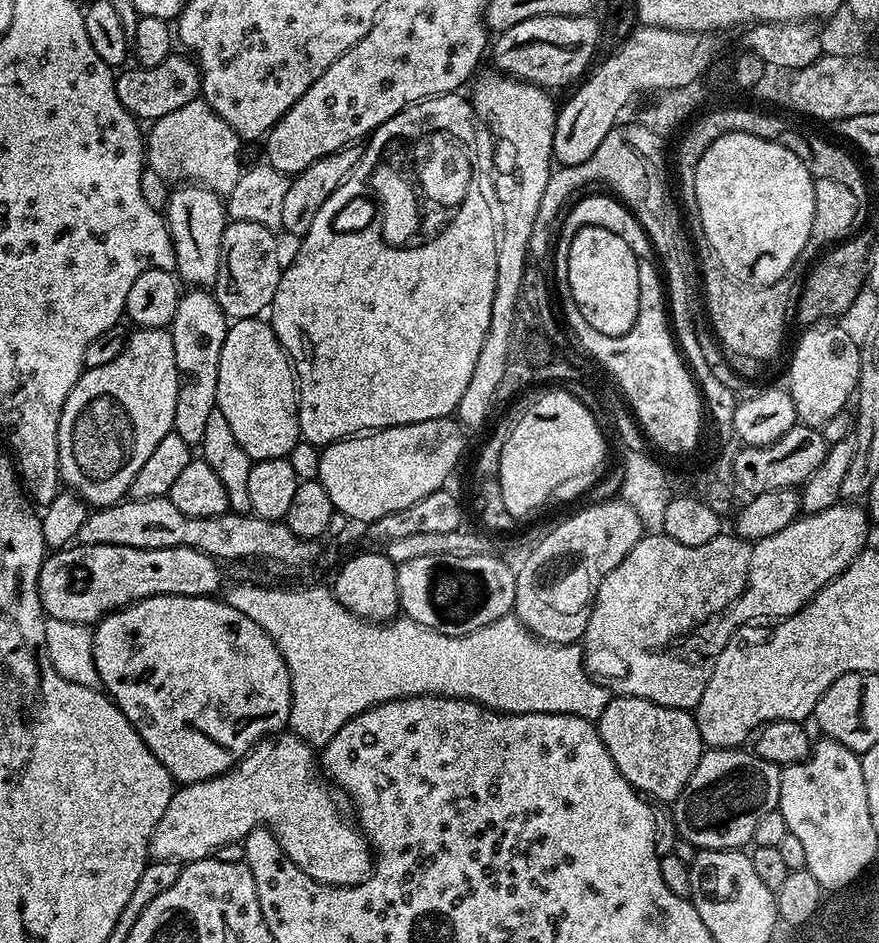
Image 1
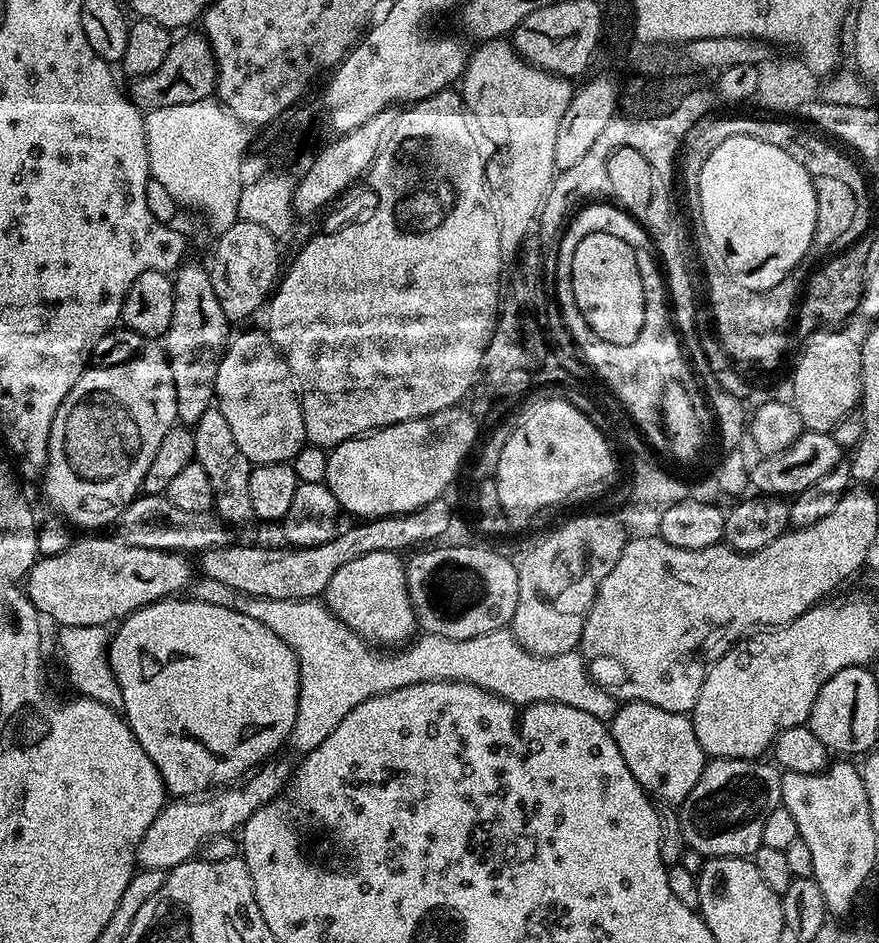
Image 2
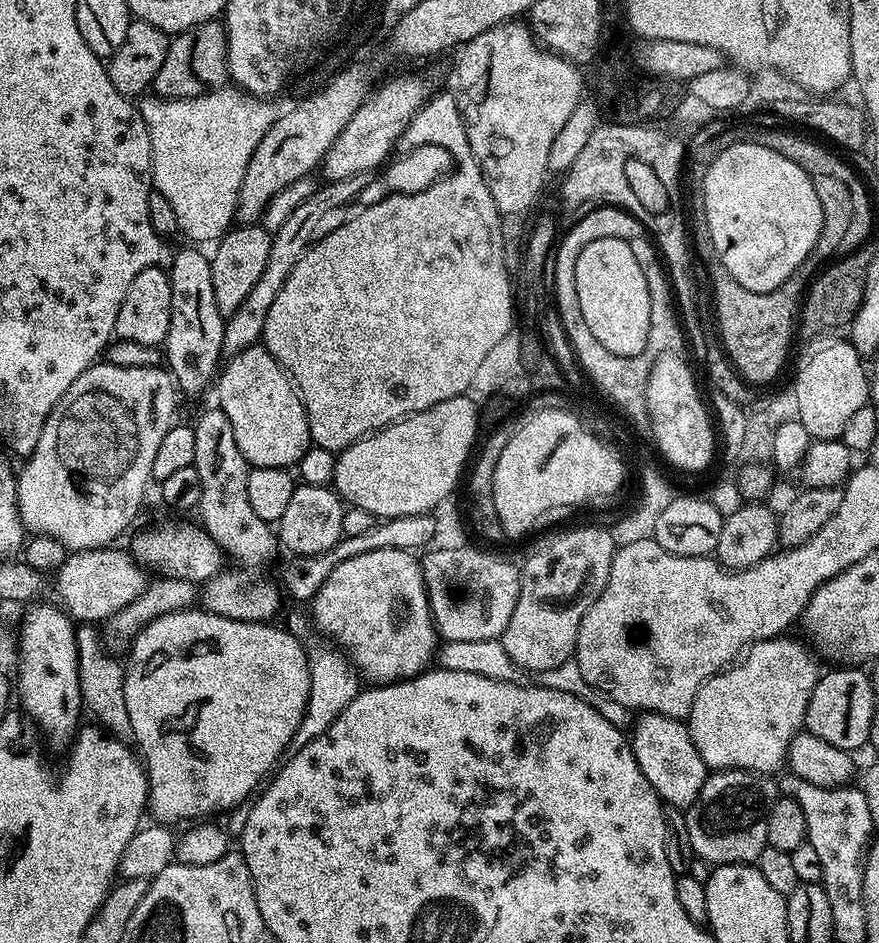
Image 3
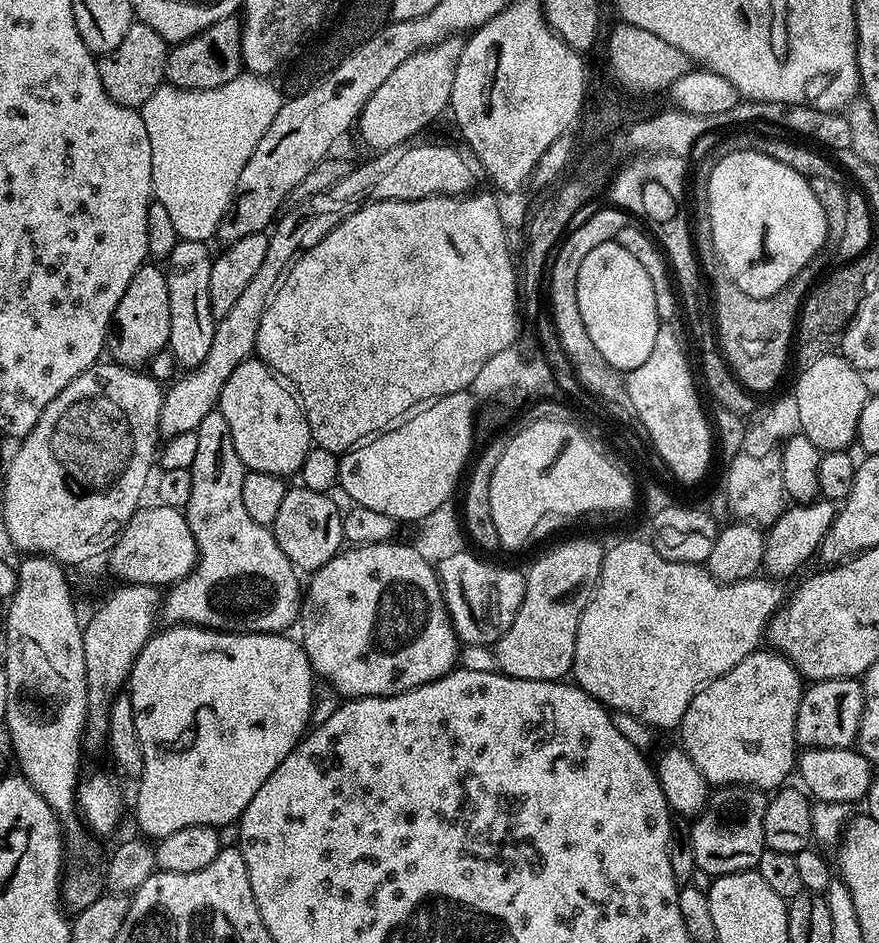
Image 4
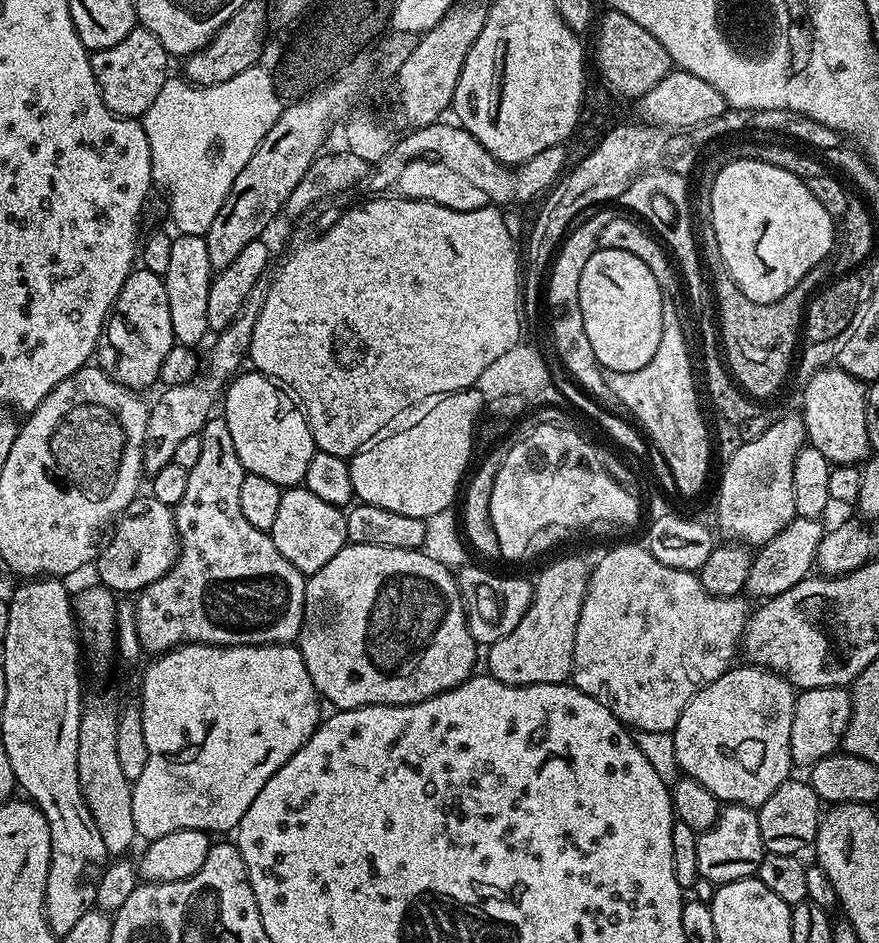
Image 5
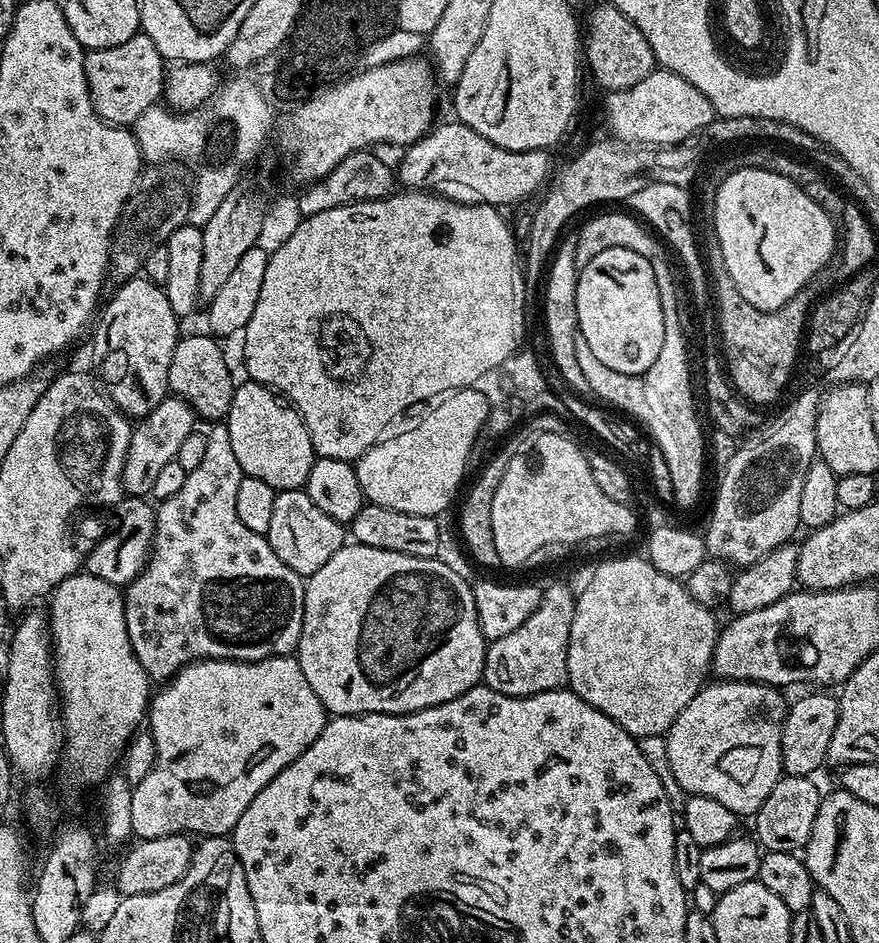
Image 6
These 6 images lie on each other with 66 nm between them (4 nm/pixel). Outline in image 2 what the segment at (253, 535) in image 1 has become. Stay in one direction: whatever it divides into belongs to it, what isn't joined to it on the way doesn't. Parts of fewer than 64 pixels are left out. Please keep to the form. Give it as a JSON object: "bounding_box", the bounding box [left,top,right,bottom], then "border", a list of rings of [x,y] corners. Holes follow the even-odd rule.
{"bounding_box":[118,494,233,554],"border":[[[141,494],[126,506],[126,510],[118,521],[119,539],[127,544],[142,546],[143,548],[157,548],[163,552],[178,552],[181,554],[195,554],[209,552],[212,548],[227,548],[233,543],[229,525],[225,524],[215,511],[191,512],[178,510],[174,502],[170,502],[167,495],[149,496]]]}

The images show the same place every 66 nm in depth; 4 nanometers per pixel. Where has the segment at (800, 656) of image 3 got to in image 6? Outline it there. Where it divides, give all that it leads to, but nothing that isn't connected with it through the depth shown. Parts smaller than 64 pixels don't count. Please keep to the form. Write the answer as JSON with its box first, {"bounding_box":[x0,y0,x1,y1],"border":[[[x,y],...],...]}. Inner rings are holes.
{"bounding_box":[664,679,786,817],"border":[[[717,679],[705,683],[700,692],[686,702],[686,710],[674,718],[664,736],[675,787],[680,787],[688,796],[714,798],[714,802],[722,802],[722,806],[736,813],[737,817],[755,817],[784,771],[780,726],[784,722],[786,699],[780,692],[783,691],[779,687],[753,680]]]}

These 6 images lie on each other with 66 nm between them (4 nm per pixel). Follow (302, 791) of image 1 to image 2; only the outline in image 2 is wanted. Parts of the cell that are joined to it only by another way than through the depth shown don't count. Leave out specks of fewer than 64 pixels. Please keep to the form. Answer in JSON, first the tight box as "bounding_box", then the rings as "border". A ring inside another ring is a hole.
{"bounding_box":[136,759,290,873],"border":[[[269,759],[255,769],[254,774],[249,775],[243,781],[242,787],[244,789],[240,789],[240,786],[225,786],[211,794],[200,794],[195,798],[176,798],[165,803],[163,810],[158,814],[158,818],[154,818],[154,822],[150,822],[150,830],[146,830],[146,834],[142,834],[142,842],[138,842],[136,847],[137,865],[140,868],[167,873],[169,870],[177,868],[182,862],[193,859],[203,849],[204,843],[212,836],[232,834],[243,829],[244,823],[250,818],[250,814],[254,814],[254,810],[270,803],[284,791],[284,785],[287,784],[290,775],[290,764],[288,768],[287,762],[280,759]]]}

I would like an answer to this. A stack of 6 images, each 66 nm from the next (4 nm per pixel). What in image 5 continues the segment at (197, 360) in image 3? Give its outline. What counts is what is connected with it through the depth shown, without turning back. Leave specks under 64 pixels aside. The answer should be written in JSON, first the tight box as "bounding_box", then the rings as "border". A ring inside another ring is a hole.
{"bounding_box":[164,235,213,346],"border":[[[177,235],[170,246],[170,262],[166,265],[164,285],[166,298],[170,298],[170,322],[174,326],[174,338],[177,344],[197,346],[204,340],[204,335],[209,335],[210,329],[206,322],[206,298],[210,298],[213,270],[210,266],[210,253],[206,251],[206,242],[203,236]]]}

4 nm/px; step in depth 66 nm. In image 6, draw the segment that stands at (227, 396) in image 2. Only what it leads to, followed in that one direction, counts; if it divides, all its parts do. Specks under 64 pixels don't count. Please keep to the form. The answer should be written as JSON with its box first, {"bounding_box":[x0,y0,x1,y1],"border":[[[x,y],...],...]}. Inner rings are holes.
{"bounding_box":[226,382,317,490],"border":[[[255,382],[237,383],[232,393],[232,405],[226,417],[230,430],[230,446],[234,446],[234,454],[238,458],[238,466],[244,475],[253,476],[266,482],[266,486],[283,490],[285,488],[303,489],[308,482],[313,460],[317,454],[312,448],[312,439],[304,418],[284,399],[283,396],[267,388],[264,384]]]}

